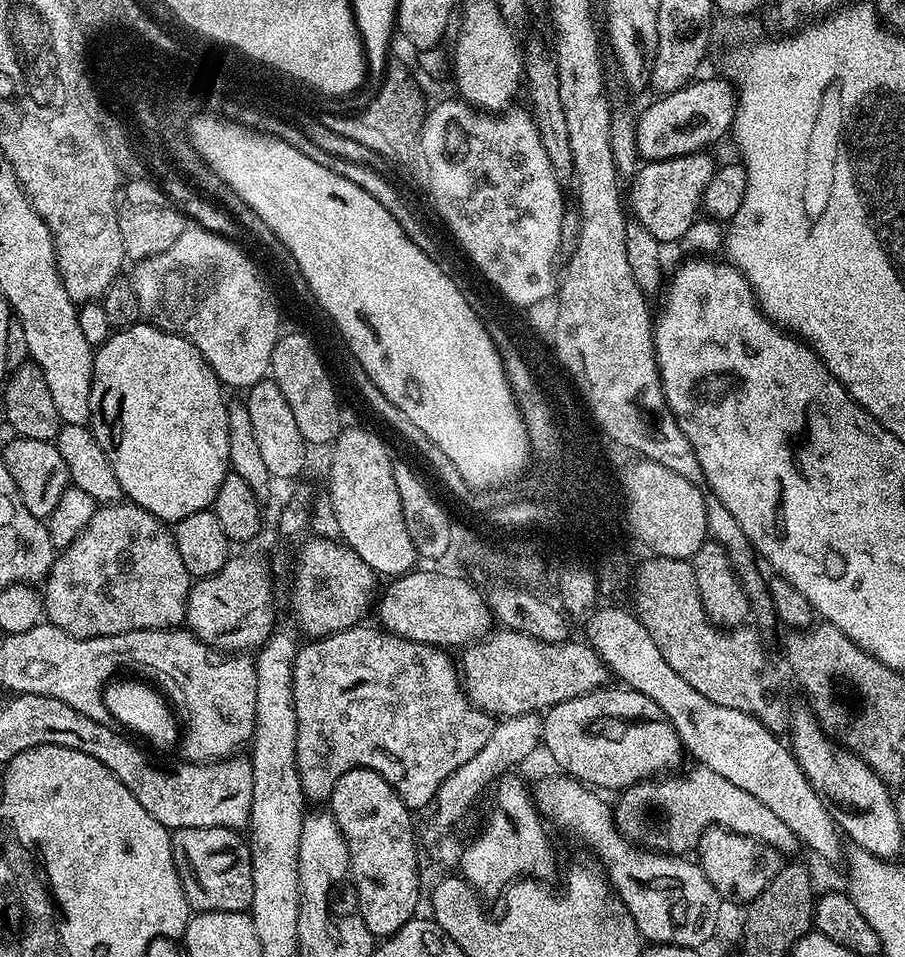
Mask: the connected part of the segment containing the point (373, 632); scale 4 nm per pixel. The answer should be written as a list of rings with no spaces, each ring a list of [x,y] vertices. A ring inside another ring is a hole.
[[[357,626],[347,628],[344,632],[336,632],[333,636],[325,636],[319,642],[308,642],[301,647],[296,654],[296,661],[292,667],[292,705],[296,708],[296,721],[298,722],[298,734],[296,735],[296,769],[300,775],[300,785],[304,789],[304,795],[309,801],[327,801],[332,795],[334,786],[352,768],[369,768],[378,773],[386,782],[390,782],[392,789],[403,798],[409,809],[417,810],[425,804],[431,805],[436,792],[446,781],[448,775],[453,774],[460,766],[465,765],[474,754],[478,754],[483,747],[490,742],[494,727],[493,717],[487,712],[480,711],[471,700],[468,699],[463,687],[458,668],[452,665],[452,660],[447,651],[436,647],[434,644],[423,644],[407,640],[401,636],[395,636],[393,632],[385,632],[379,627],[364,628]]]

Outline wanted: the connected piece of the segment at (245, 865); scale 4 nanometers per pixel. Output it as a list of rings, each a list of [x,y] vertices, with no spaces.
[[[178,828],[171,833],[172,857],[189,909],[248,912],[254,898],[252,849],[235,828]]]

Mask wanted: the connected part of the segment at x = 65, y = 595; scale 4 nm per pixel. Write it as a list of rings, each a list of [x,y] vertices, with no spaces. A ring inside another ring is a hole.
[[[117,502],[97,507],[94,518],[90,518],[78,538],[53,559],[52,569],[42,584],[42,608],[51,624],[80,640],[130,630],[168,628],[184,620],[188,591],[193,583],[194,577],[186,570],[182,554],[178,554],[173,529],[145,508],[131,502]]]

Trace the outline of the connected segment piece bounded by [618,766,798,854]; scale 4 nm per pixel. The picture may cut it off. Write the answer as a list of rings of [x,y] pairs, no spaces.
[[[692,766],[685,776],[668,774],[663,778],[641,780],[633,788],[623,789],[619,793],[618,820],[624,824],[644,824],[655,816],[664,819],[664,828],[668,831],[667,851],[672,854],[687,853],[688,836],[699,837],[700,833],[709,826],[726,828],[743,836],[751,836],[761,845],[769,844],[780,852],[792,852],[798,847],[796,832],[766,806],[742,790],[742,786],[734,786],[734,782],[726,782],[722,774],[703,766]]]

